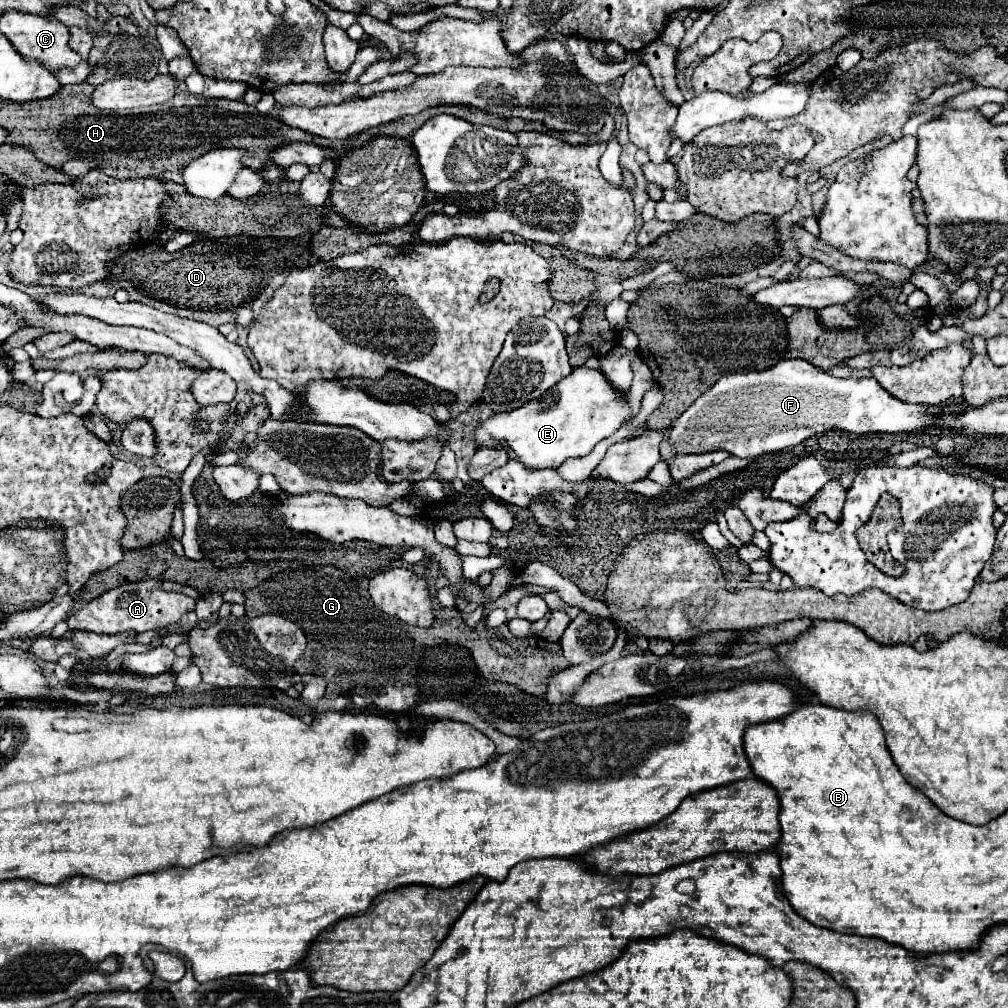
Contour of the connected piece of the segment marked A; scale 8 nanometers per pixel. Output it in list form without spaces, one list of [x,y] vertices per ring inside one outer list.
[[[156,560],[148,566],[148,578],[142,582],[132,582],[132,584],[124,584],[118,586],[98,598],[94,598],[92,602],[88,602],[82,610],[78,610],[76,614],[72,614],[68,618],[68,626],[72,630],[90,630],[90,632],[146,632],[146,630],[154,630],[158,626],[168,626],[180,620],[180,616],[188,610],[194,610],[196,600],[188,598],[186,594],[178,594],[178,592],[164,592],[160,588],[160,580],[158,576],[166,570],[166,564]]]

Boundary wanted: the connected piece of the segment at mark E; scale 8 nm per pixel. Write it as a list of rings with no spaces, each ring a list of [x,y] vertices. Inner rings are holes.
[[[580,366],[546,390],[542,398],[480,422],[476,442],[478,446],[506,448],[510,458],[524,462],[528,468],[558,468],[566,458],[590,454],[600,440],[612,436],[630,418],[632,408],[628,394],[614,388],[604,372]]]

